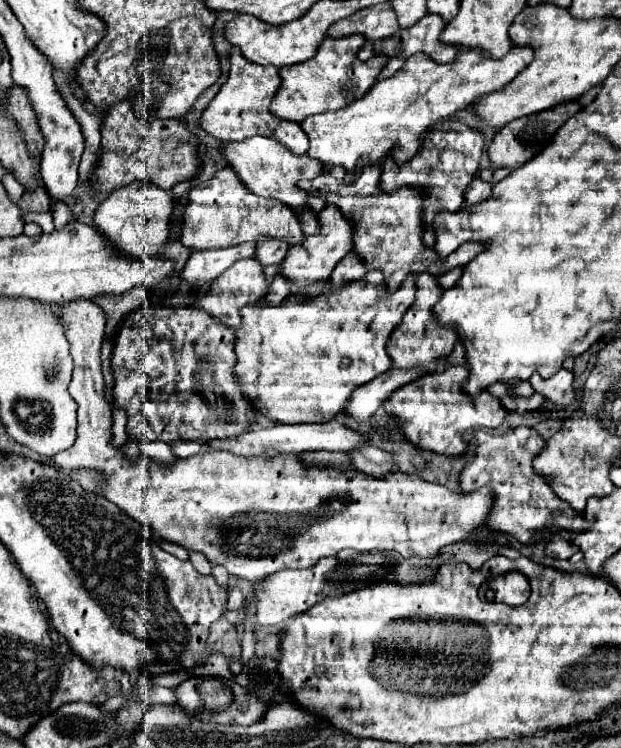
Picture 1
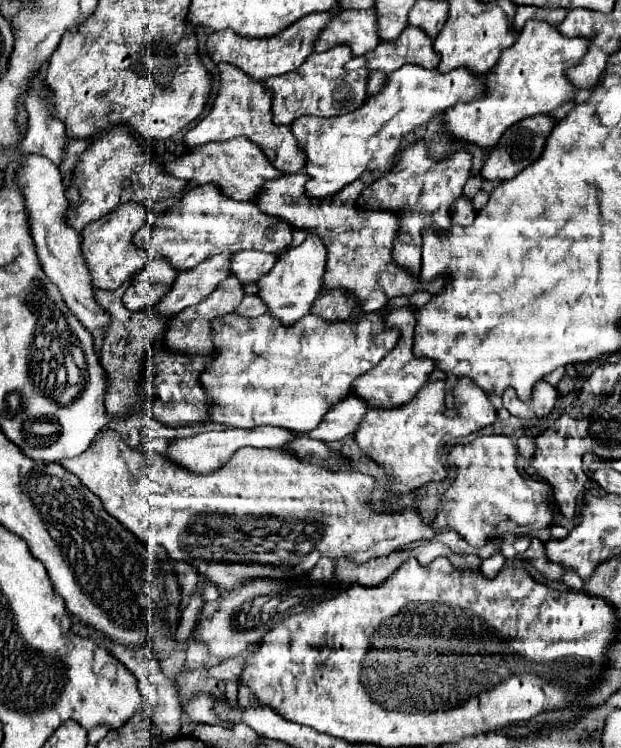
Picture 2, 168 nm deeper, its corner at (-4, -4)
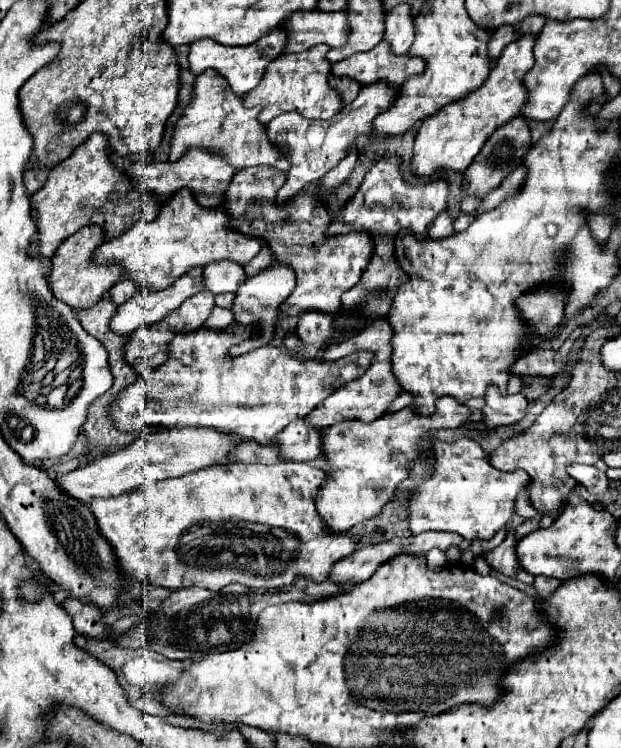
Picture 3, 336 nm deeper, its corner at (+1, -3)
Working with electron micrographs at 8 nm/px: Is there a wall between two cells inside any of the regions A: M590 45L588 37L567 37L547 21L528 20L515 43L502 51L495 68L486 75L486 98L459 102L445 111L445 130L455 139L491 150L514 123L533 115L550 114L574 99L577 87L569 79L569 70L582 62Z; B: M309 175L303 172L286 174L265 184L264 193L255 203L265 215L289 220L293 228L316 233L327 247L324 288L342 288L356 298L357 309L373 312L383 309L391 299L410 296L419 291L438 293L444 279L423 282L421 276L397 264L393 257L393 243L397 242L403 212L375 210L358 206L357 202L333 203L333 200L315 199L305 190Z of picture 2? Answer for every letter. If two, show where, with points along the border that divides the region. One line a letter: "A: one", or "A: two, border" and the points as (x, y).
A: one
B: one

